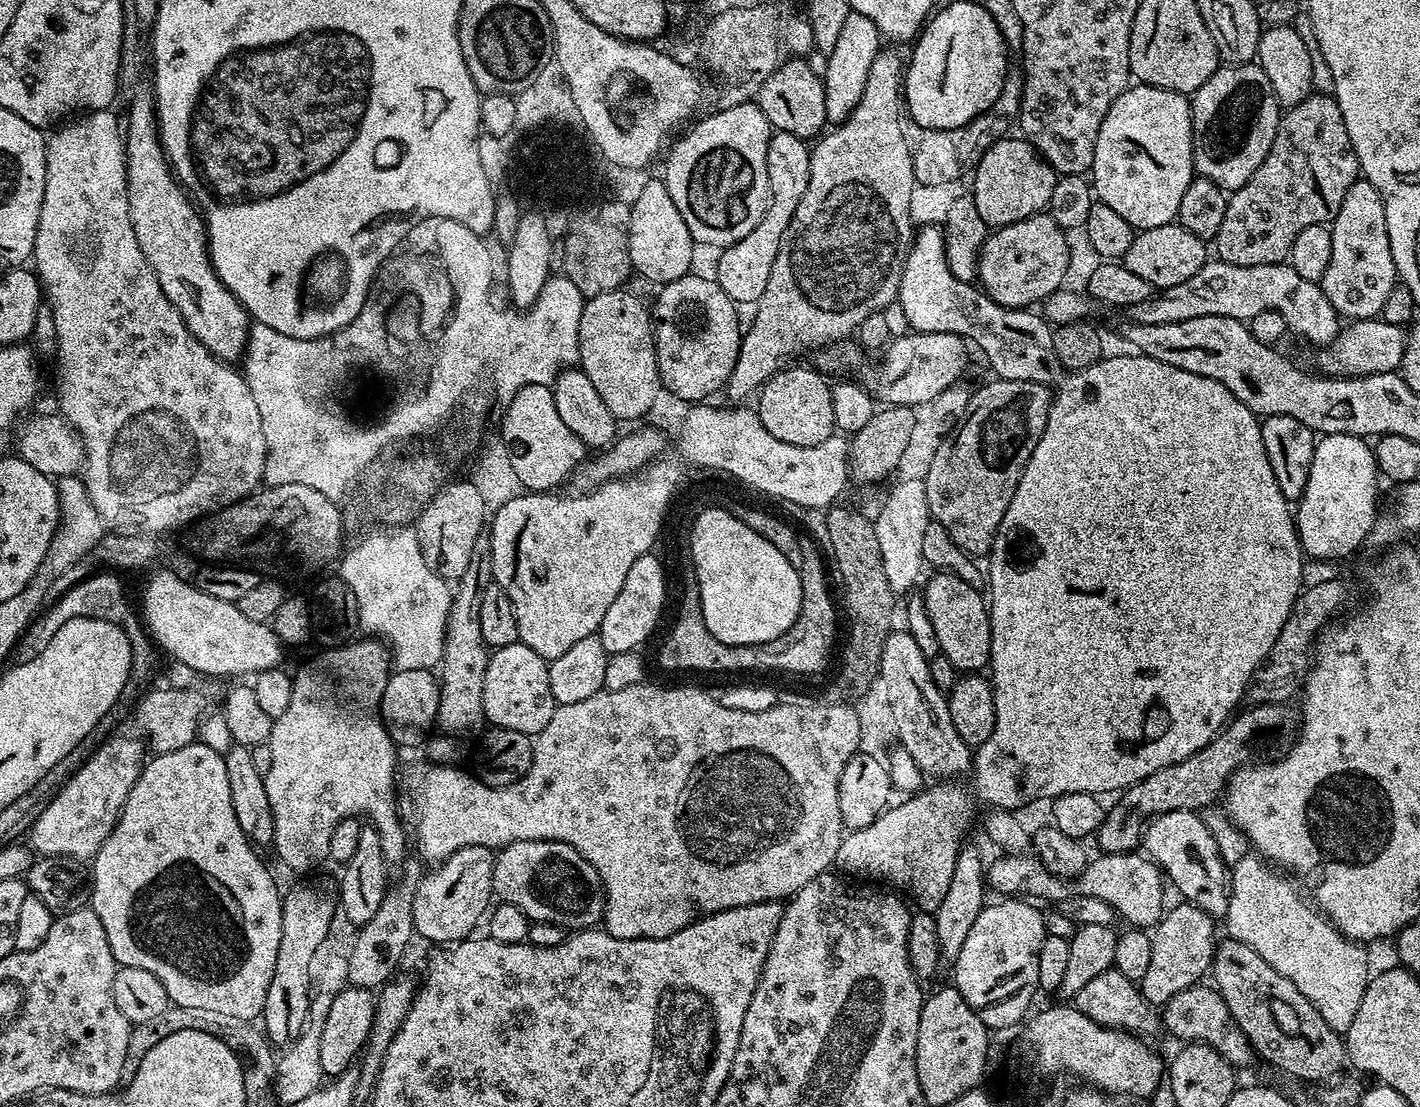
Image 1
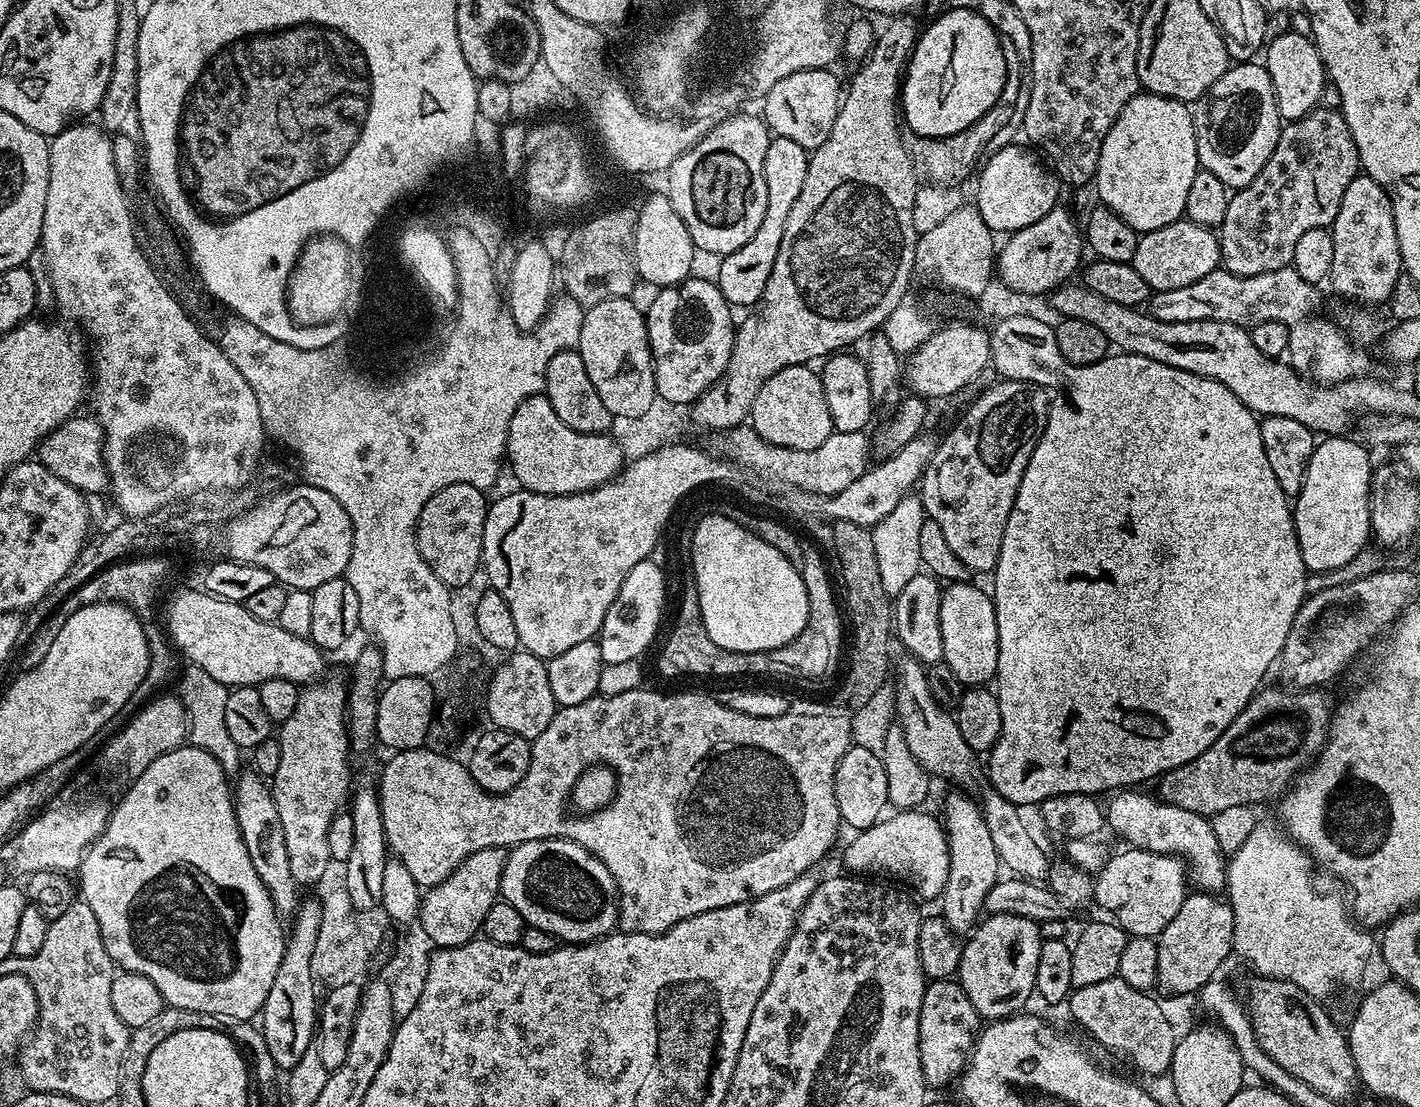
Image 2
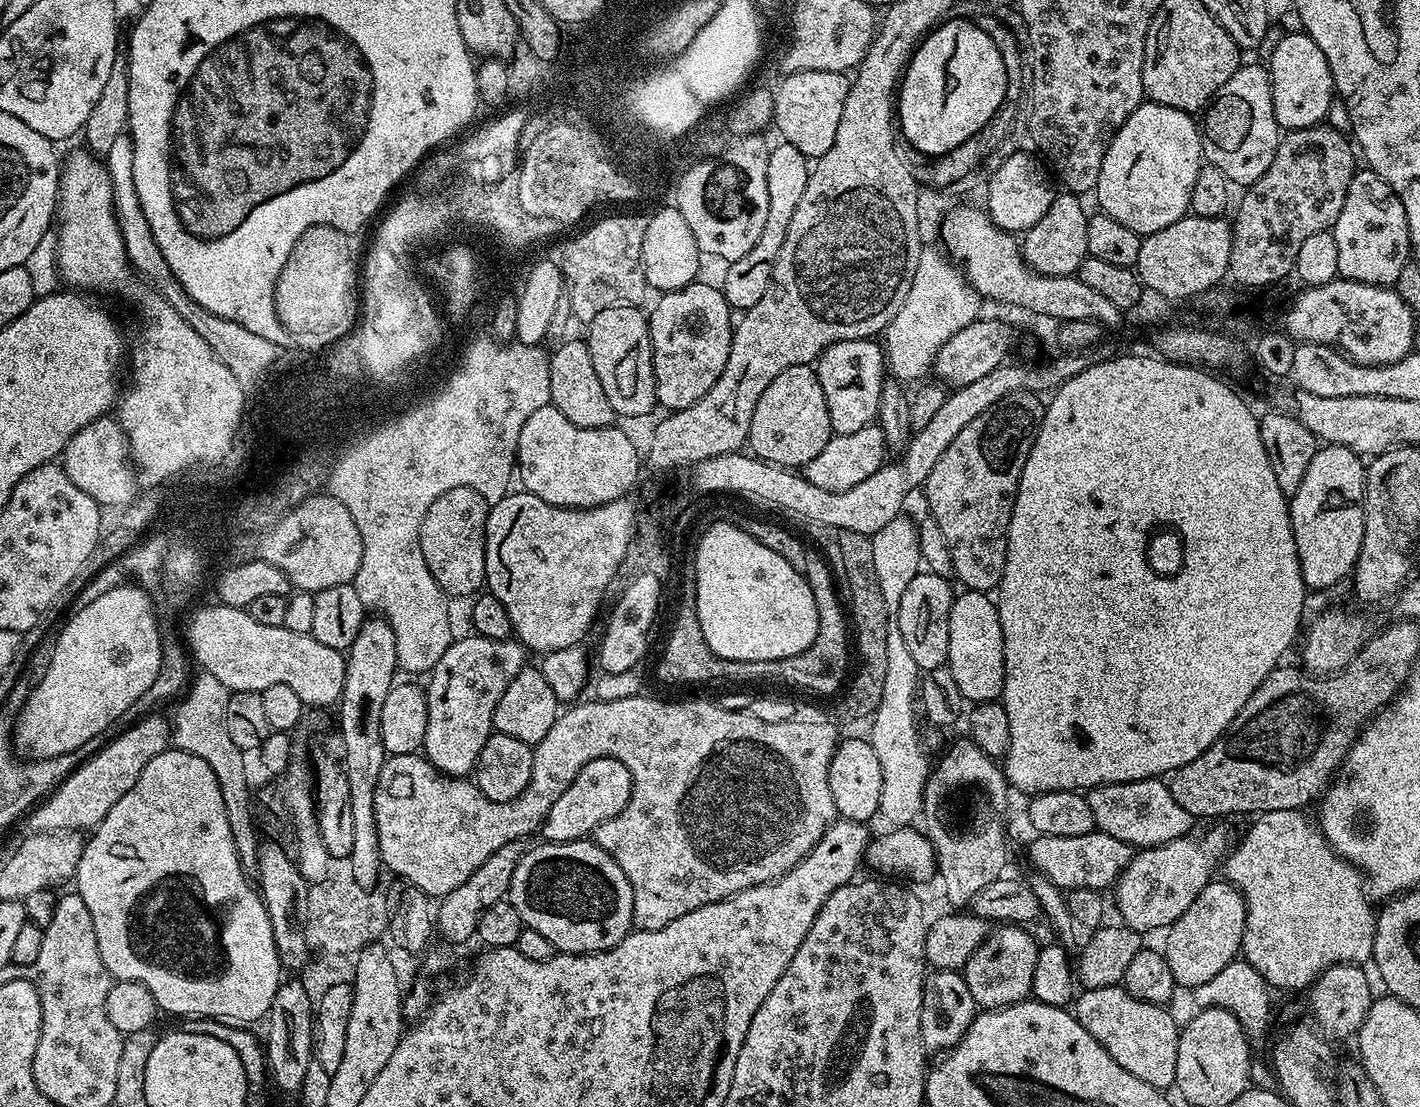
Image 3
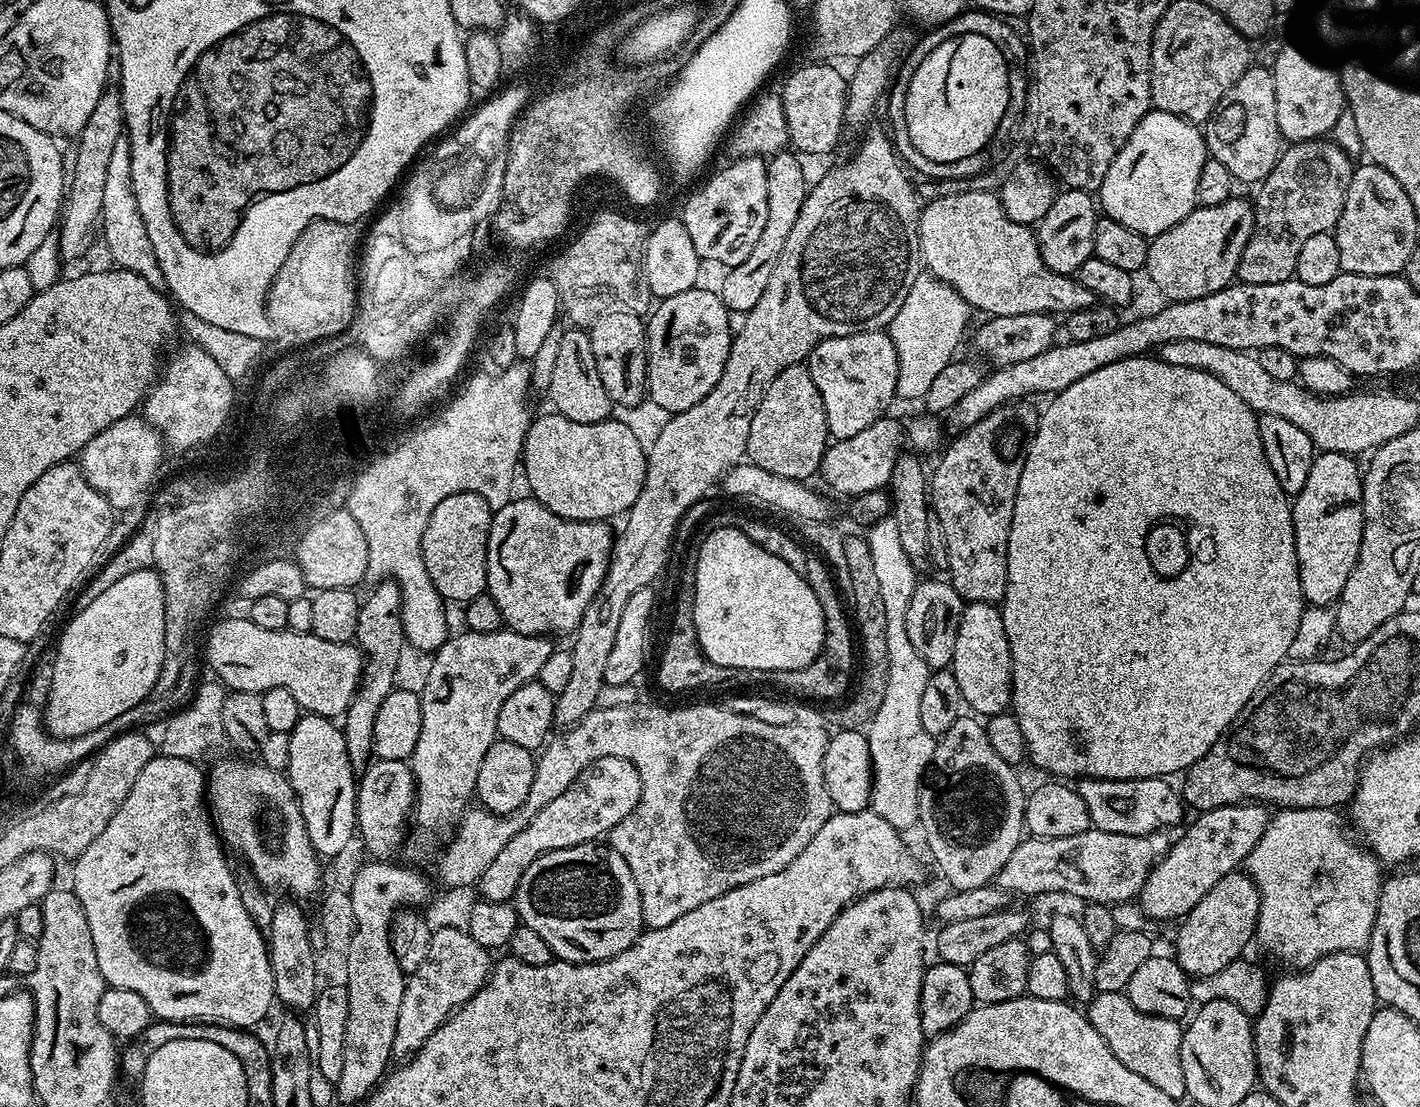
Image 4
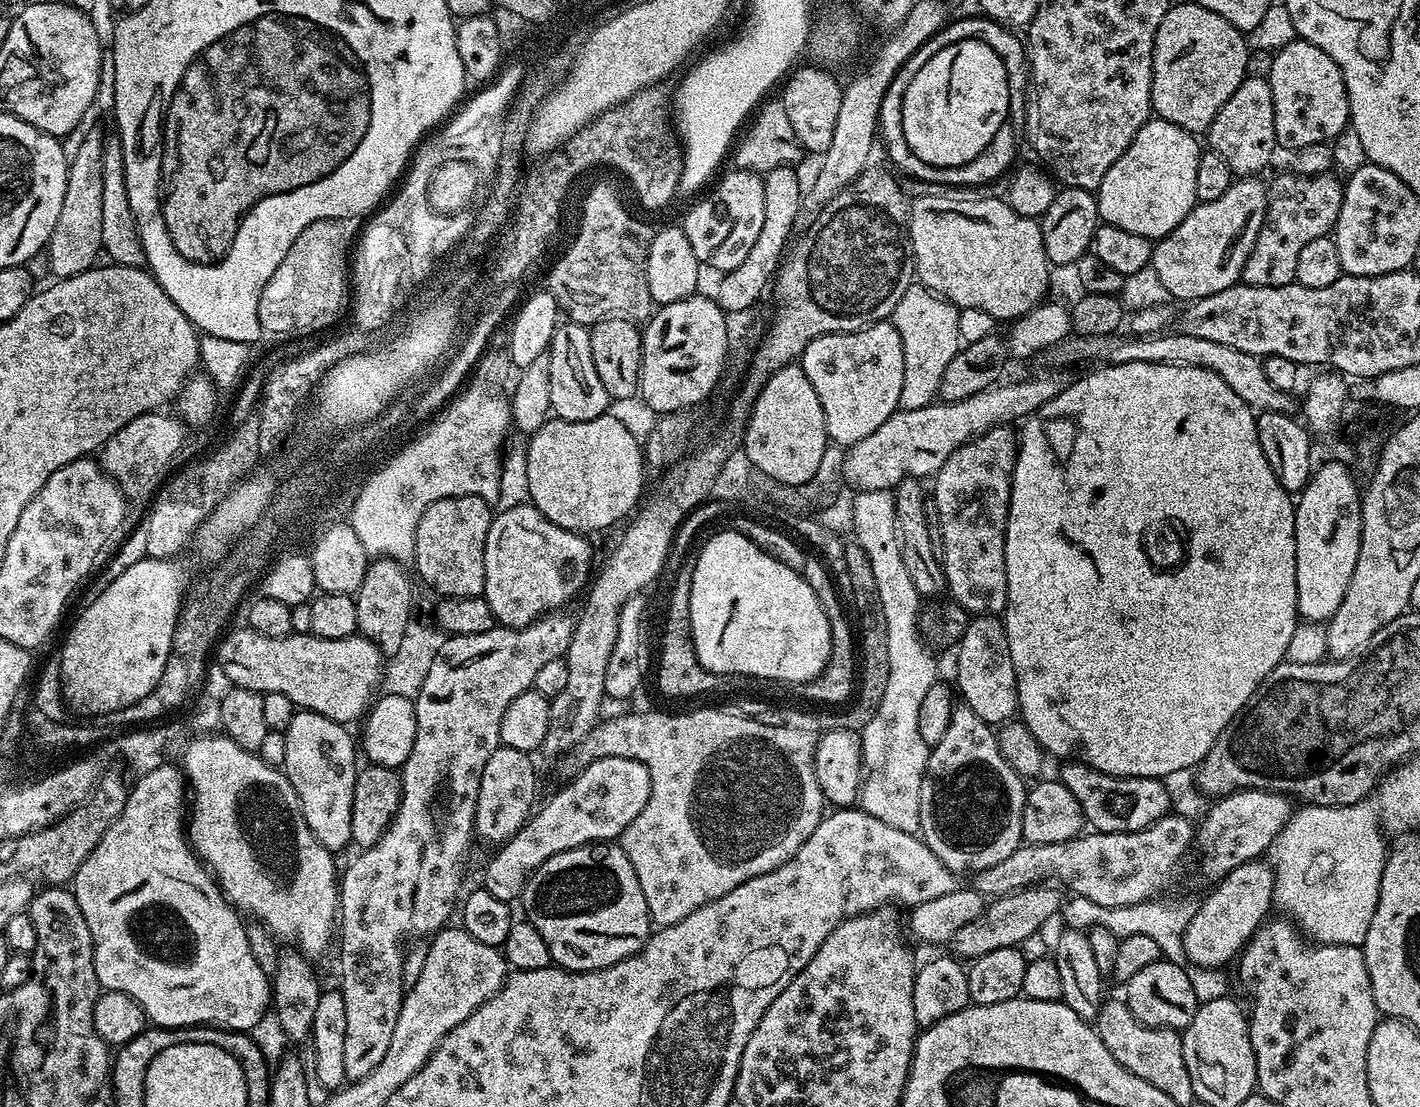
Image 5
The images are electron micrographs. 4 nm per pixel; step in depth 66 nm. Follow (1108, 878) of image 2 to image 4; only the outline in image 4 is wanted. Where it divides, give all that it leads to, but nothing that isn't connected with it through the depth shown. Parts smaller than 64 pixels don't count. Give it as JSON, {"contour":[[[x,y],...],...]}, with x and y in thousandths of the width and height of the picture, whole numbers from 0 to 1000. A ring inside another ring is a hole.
{"contour":[[[880,724],[877,726],[870,726],[869,728],[858,728],[851,734],[846,734],[842,738],[843,741],[835,750],[831,755],[831,760],[823,765],[821,772],[812,782],[807,797],[804,800],[801,810],[801,819],[809,832],[826,831],[830,832],[837,827],[856,798],[861,797],[863,790],[871,787],[878,778],[880,768],[886,764],[886,757],[892,750],[894,740],[894,734],[889,726]]]}

